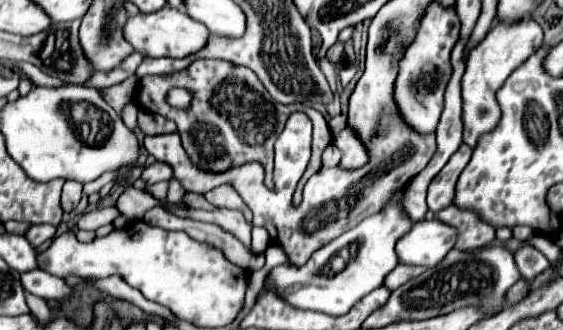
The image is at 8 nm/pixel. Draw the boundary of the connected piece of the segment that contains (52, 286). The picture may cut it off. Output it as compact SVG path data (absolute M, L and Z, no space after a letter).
M40 269L22 273L22 285L32 295L38 295L44 299L64 299L72 295L72 289L62 279L48 275L46 271L40 271Z

